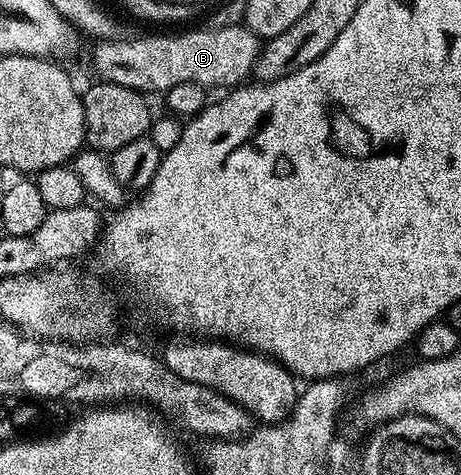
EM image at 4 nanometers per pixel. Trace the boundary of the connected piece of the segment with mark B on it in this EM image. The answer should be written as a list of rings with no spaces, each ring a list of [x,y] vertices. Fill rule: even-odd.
[[[228,24],[222,28],[206,26],[206,28],[199,29],[198,32],[181,32],[178,36],[137,36],[134,40],[132,40],[132,38],[126,38],[124,40],[116,40],[115,42],[109,42],[107,40],[100,41],[100,43],[94,47],[97,49],[93,52],[93,68],[98,72],[98,77],[100,77],[101,80],[109,80],[113,84],[133,88],[142,94],[149,94],[149,91],[157,92],[157,94],[164,94],[171,86],[179,86],[179,82],[195,82],[196,84],[203,84],[206,89],[209,90],[213,90],[213,88],[225,88],[221,90],[229,90],[250,79],[253,71],[253,64],[257,60],[258,54],[261,52],[261,46],[262,41],[258,36],[253,33],[250,28],[244,27],[241,24]]]

